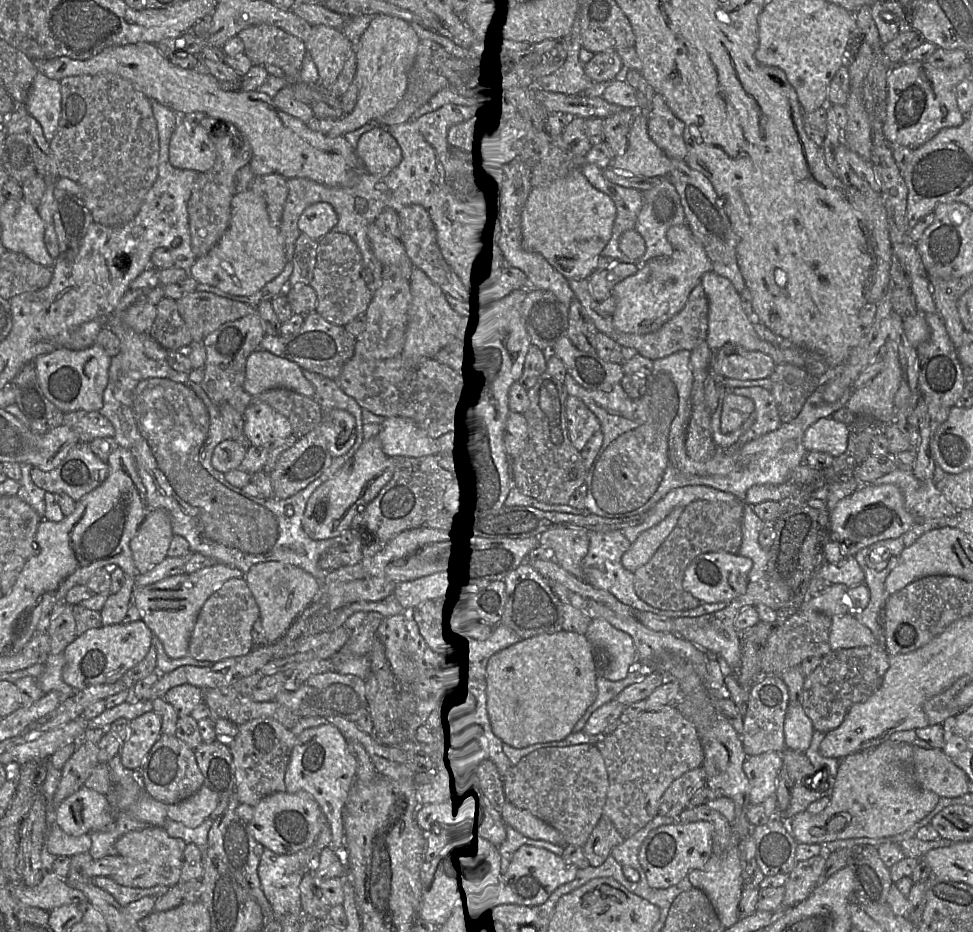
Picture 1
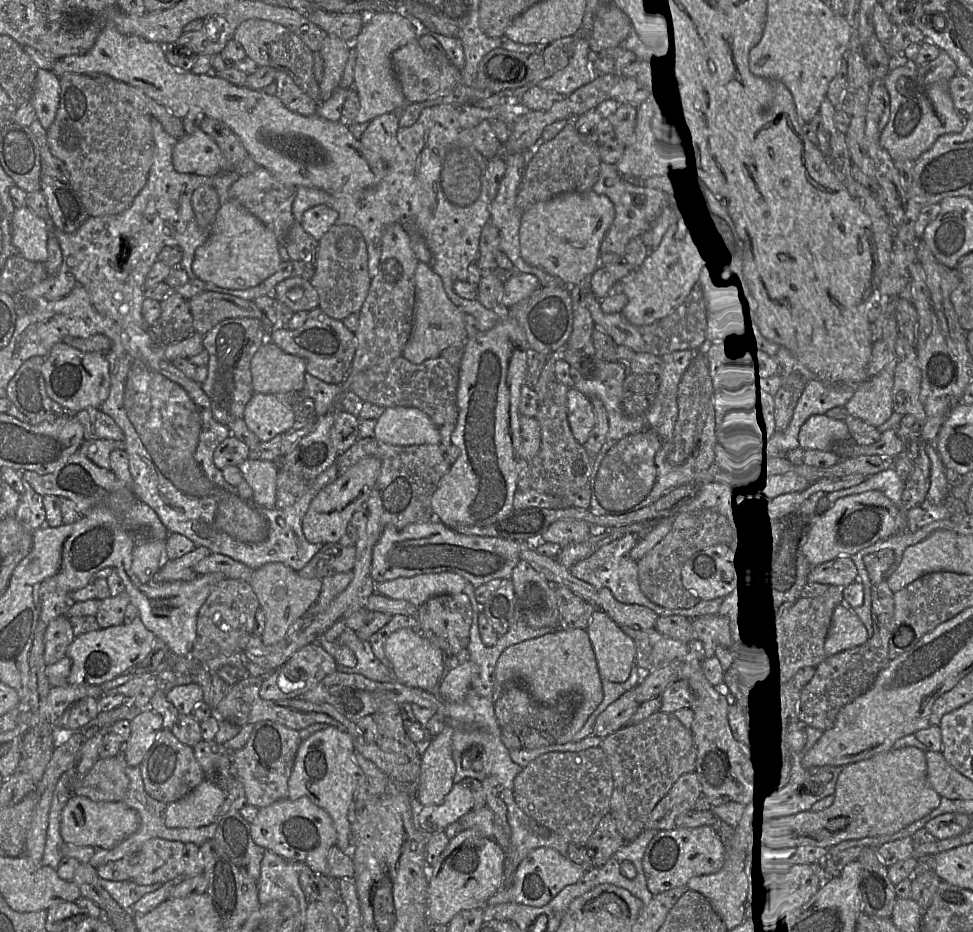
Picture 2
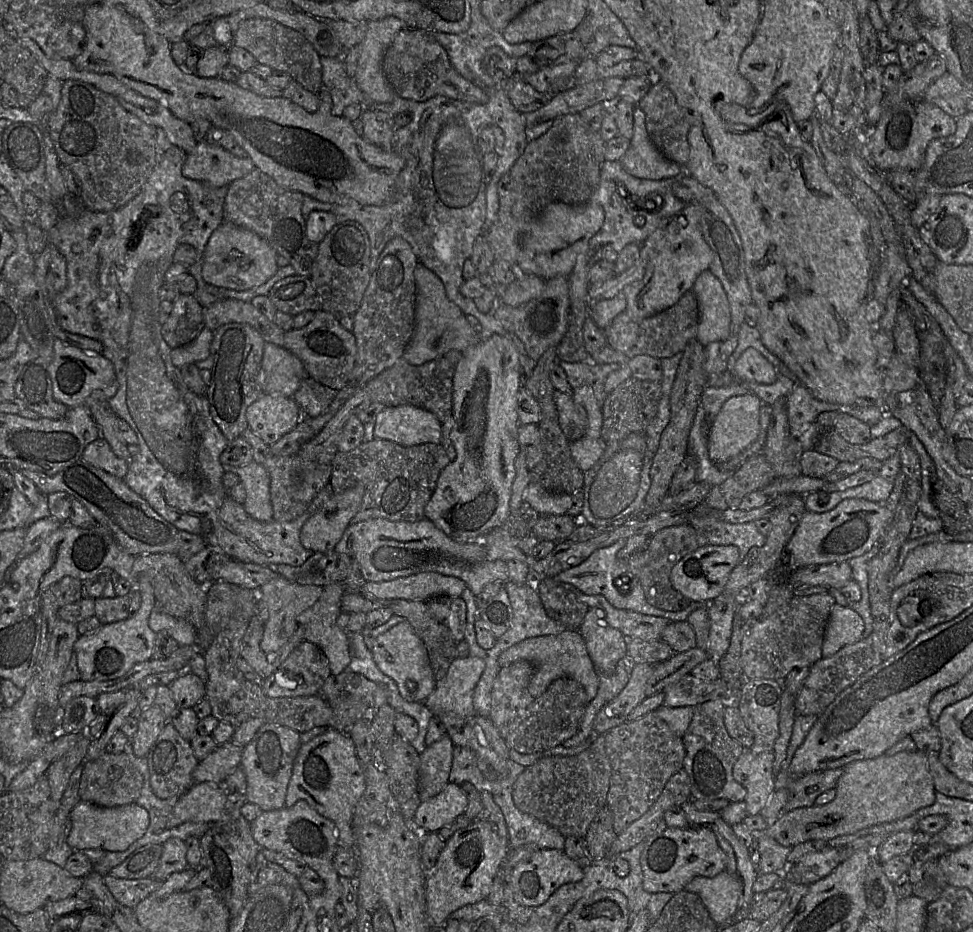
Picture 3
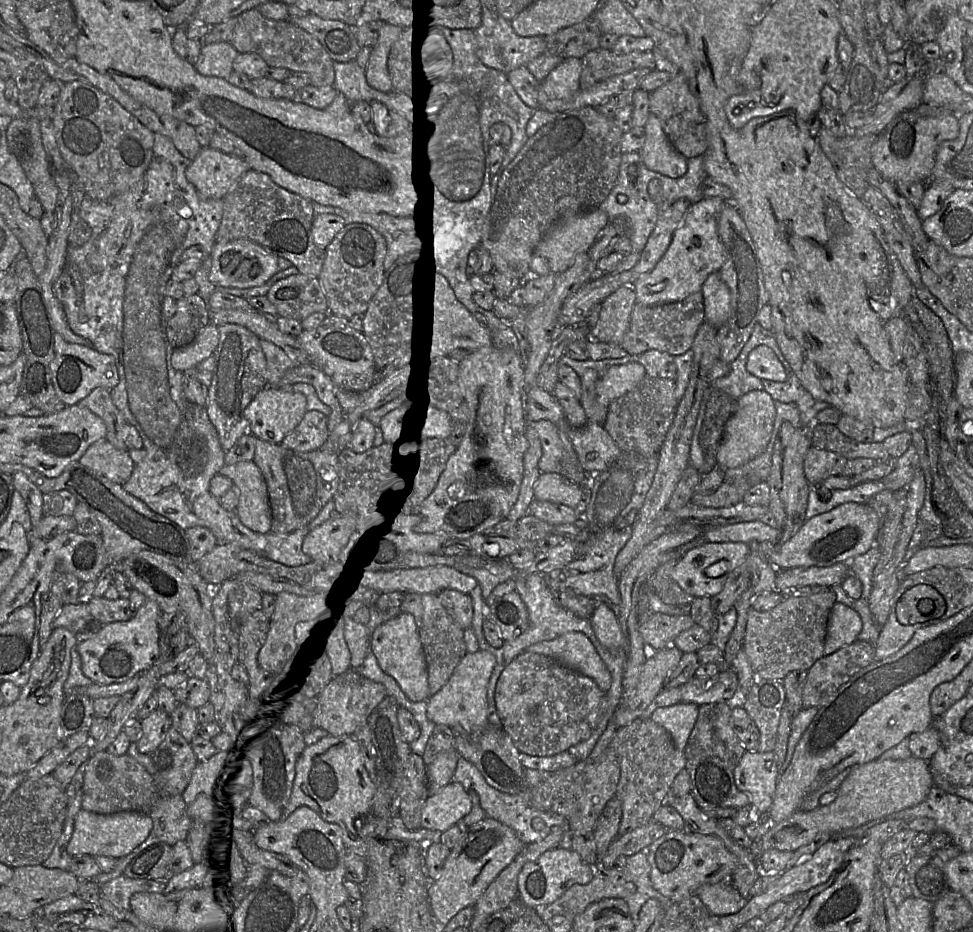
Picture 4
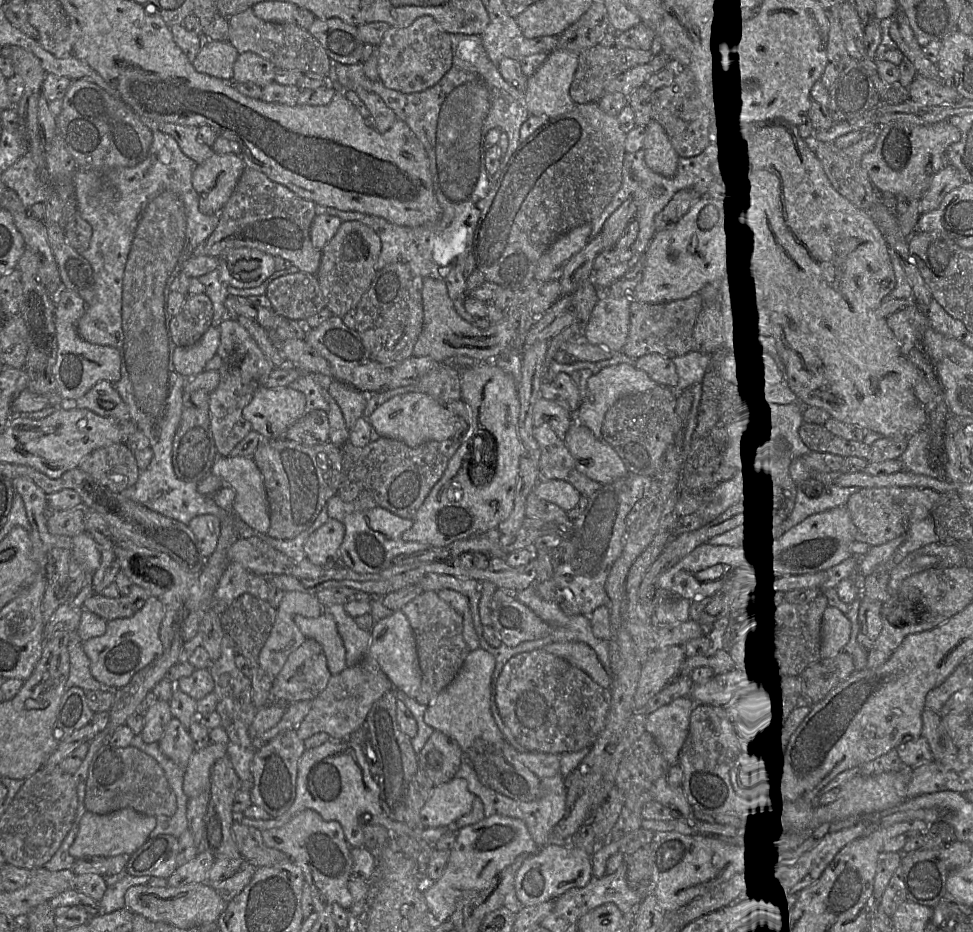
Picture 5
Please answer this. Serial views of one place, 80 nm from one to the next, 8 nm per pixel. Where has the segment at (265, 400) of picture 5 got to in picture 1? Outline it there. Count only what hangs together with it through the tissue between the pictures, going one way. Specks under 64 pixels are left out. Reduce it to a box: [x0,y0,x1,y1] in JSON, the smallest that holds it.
[242,400,292,447]

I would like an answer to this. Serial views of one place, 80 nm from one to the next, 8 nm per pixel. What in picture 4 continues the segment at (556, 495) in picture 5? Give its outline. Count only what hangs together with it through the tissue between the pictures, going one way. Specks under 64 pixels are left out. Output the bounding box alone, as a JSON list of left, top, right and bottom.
[534,473,583,509]

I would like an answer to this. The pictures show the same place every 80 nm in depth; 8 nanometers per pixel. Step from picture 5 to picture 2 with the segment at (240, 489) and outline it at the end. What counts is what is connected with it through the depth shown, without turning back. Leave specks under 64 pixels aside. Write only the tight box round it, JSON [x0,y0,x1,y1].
[239,459,278,509]

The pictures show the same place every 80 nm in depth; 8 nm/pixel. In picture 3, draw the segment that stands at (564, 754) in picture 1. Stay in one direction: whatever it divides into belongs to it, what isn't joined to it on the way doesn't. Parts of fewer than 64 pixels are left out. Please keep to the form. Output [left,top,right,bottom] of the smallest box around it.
[513,732,613,837]

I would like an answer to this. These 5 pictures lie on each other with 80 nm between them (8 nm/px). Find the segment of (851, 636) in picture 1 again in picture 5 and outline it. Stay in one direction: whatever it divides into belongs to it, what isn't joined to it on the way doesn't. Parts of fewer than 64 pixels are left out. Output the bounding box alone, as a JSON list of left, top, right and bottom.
[821,605,851,659]

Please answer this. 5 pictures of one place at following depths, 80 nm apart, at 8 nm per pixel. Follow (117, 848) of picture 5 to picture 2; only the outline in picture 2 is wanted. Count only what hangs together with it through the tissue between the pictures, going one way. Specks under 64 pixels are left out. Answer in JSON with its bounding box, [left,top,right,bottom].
[60,794,139,849]

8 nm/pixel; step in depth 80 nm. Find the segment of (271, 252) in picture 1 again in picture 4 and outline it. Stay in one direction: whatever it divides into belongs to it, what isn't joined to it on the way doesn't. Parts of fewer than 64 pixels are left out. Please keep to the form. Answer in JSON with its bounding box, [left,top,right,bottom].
[208,239,279,288]

